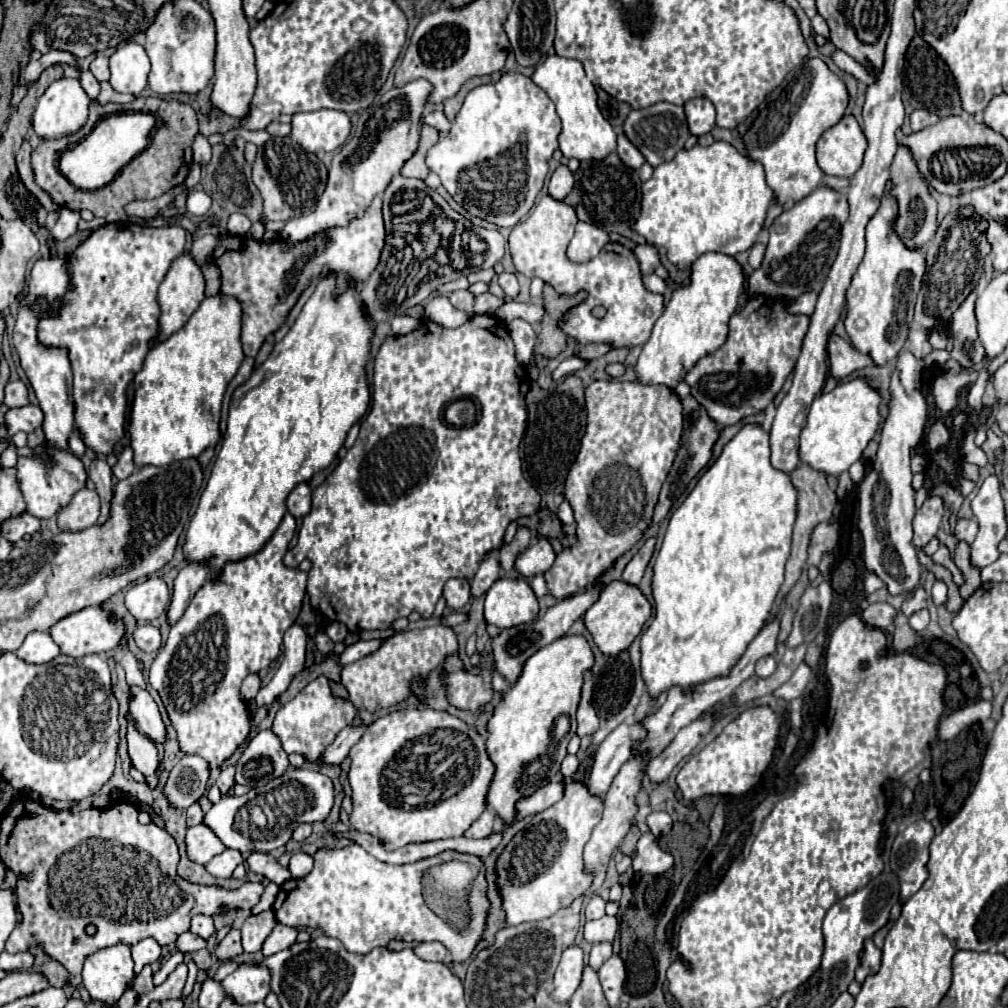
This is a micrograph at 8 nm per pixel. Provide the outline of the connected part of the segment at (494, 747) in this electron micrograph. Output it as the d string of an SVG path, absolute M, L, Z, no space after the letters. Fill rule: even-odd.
M561 636L551 644L537 650L523 666L523 672L513 688L509 688L497 704L487 730L487 752L495 764L493 784L489 788L487 806L493 808L503 822L511 822L515 816L515 802L521 796L533 794L537 788L551 782L559 772L565 748L575 734L575 712L581 700L583 674L595 664L593 650L585 636ZM567 714L571 728L563 738L555 738L555 720Z

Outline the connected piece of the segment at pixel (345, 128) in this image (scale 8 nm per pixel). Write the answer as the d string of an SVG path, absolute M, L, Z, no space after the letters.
M317 110L317 112L299 112L293 116L291 138L297 140L307 152L333 152L339 148L349 132L349 116L341 110Z

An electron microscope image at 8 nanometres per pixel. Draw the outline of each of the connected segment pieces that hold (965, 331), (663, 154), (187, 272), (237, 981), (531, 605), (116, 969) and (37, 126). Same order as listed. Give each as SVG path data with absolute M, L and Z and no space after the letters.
M973 290L965 302L957 308L951 322L951 340L953 340L953 352L947 350L933 350L925 364L939 364L943 366L947 358L955 358L961 366L971 366L975 362L981 362L985 356L985 348L979 340L977 332L977 318L975 318L975 298L977 290Z
M657 102L643 110L631 110L631 114L627 116L627 120L623 124L623 130L625 130L627 138L641 150L641 154L653 168L659 166L661 162L671 160L685 146L685 142L689 138L689 128L687 128L687 118L685 118L683 106L669 104L669 102Z
M183 252L181 256L177 256L171 262L169 272L159 286L159 306L161 306L159 326L161 326L161 332L159 332L157 340L165 340L165 336L171 336L173 332L177 332L185 324L185 320L189 320L189 316L197 310L197 306L201 304L203 298L205 298L203 272L201 272L199 264L195 262L195 258L191 256L191 252Z
M241 962L233 974L229 974L221 984L229 996L237 1002L261 1002L271 992L271 970L259 962Z
M499 578L485 594L485 622L497 628L533 622L537 612L537 596L523 578Z
M115 944L89 956L83 966L83 986L99 1002L117 1002L133 978L133 958L127 944Z
M61 78L55 80L45 94L39 98L35 112L33 112L33 130L41 140L61 140L65 136L75 134L87 120L91 98L79 84L79 78Z

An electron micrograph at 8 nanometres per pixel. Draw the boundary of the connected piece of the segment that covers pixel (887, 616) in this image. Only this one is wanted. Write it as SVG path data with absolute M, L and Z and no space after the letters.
M887 602L869 604L869 608L863 610L863 614L861 614L865 624L869 624L873 628L881 628L881 630L887 630L895 622L895 616L897 616L897 610Z

